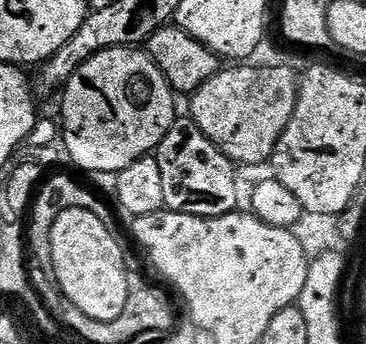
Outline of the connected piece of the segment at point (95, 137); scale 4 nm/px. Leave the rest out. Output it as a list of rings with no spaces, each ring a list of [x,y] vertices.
[[[137,47],[99,51],[74,71],[71,79],[64,85],[63,93],[65,98],[61,101],[62,118],[60,117],[63,122],[63,145],[65,141],[65,149],[69,152],[70,159],[89,173],[116,175],[131,167],[131,163],[141,157],[150,156],[175,120],[173,88],[148,52]]]

